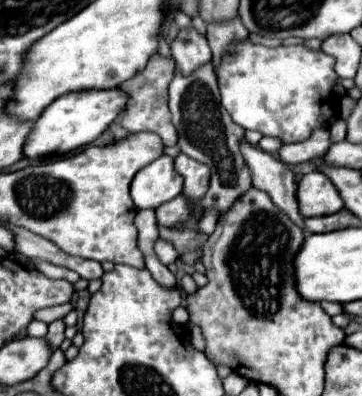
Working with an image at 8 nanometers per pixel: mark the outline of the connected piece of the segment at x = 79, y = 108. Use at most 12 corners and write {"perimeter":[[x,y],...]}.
{"perimeter":[[122,89],[72,91],[50,103],[26,157],[70,153],[124,111]]}

